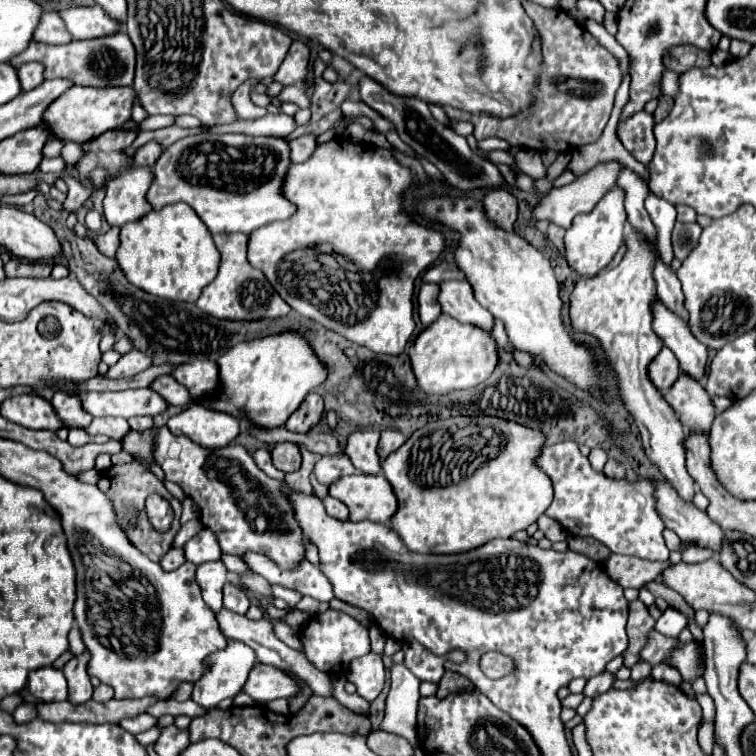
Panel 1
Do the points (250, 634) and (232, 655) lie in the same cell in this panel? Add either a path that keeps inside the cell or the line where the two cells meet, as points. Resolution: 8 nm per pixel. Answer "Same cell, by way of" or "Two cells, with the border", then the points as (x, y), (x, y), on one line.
Two cells, with the border (228, 639), (240, 640), (240, 643), (247, 644), (247, 646), (249, 648), (252, 648), (252, 651), (255, 652), (257, 662)

